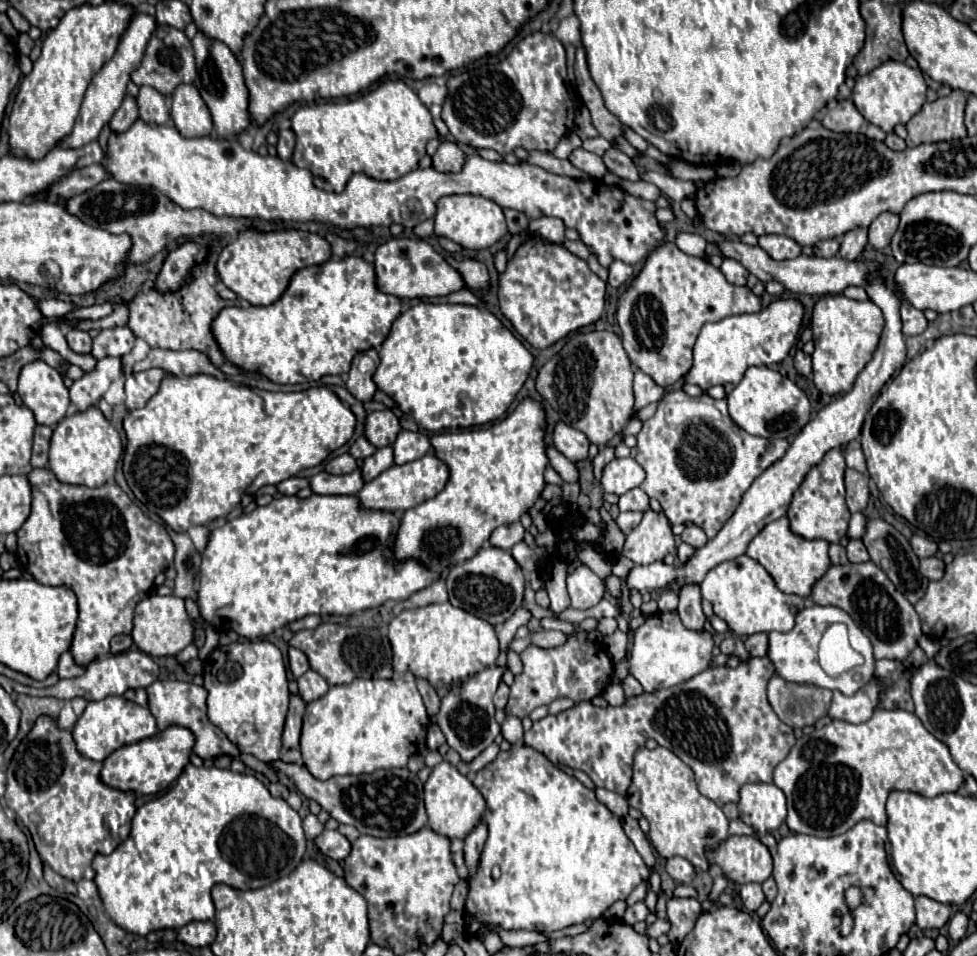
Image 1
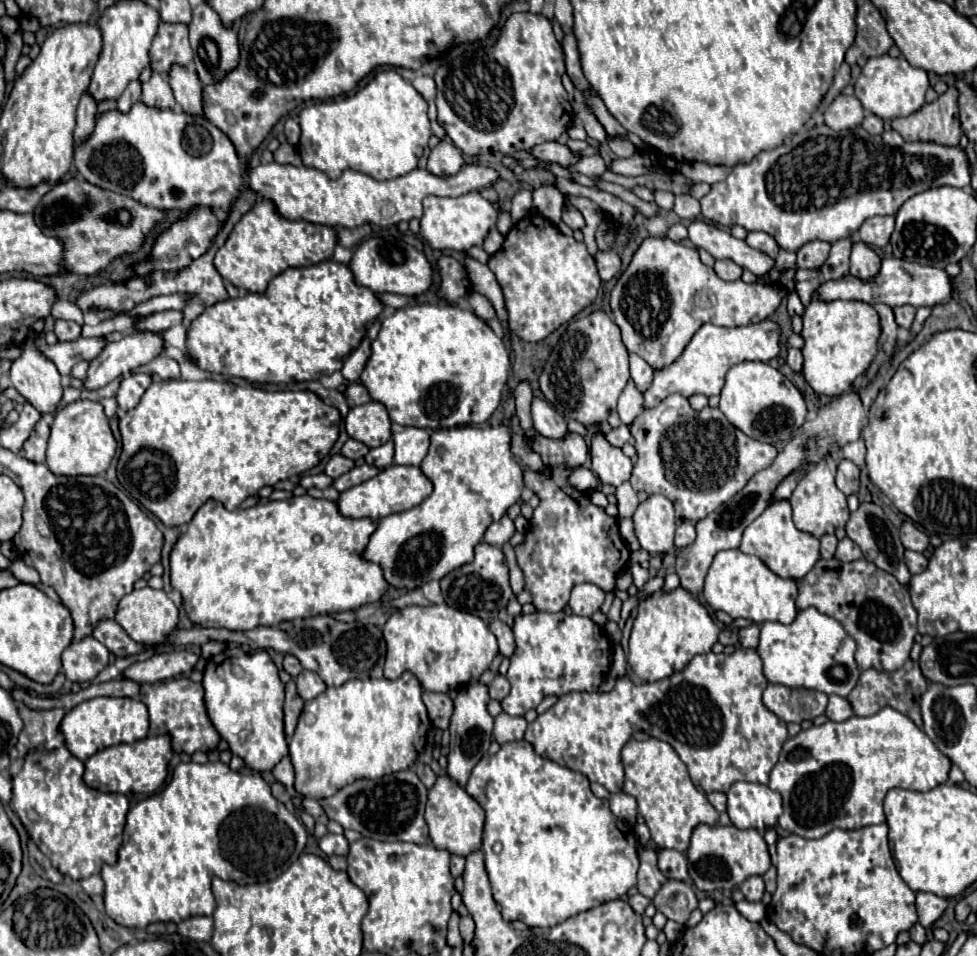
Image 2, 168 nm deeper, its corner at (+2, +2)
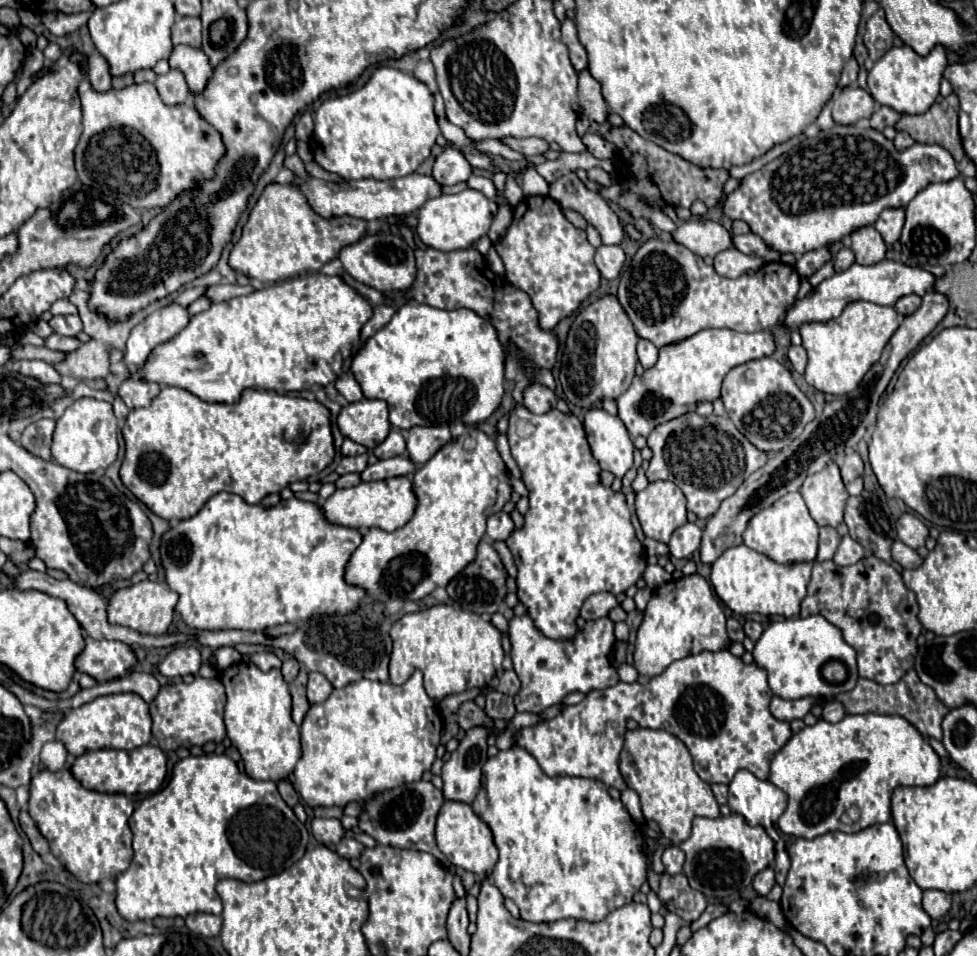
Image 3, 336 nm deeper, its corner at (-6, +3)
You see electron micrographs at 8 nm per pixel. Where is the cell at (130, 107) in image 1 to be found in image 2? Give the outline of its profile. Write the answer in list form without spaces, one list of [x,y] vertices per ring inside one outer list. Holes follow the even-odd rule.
[[[138,79],[136,81],[130,81],[128,87],[124,89],[124,93],[118,99],[118,109],[120,111],[128,111],[140,99],[140,93],[142,93],[142,83]]]

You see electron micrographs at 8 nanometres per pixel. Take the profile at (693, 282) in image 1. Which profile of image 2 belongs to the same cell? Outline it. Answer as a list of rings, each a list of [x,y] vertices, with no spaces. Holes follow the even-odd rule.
[[[646,237],[642,245],[636,249],[626,271],[618,277],[610,293],[610,307],[612,307],[616,325],[622,329],[622,341],[626,349],[646,359],[654,369],[662,369],[674,363],[682,355],[692,335],[704,323],[728,328],[760,323],[768,319],[770,313],[776,311],[784,295],[786,295],[786,289],[780,283],[744,283],[742,279],[724,281],[714,273],[712,267],[706,267],[700,261],[696,247],[676,243],[668,237]]]

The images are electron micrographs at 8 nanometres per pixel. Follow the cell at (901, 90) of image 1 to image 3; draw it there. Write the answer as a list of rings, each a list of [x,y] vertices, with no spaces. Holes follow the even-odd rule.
[[[910,46],[890,48],[868,72],[868,90],[872,98],[890,106],[900,114],[924,114],[936,100],[940,92],[942,72],[946,68],[946,50],[936,46],[928,56],[918,56]]]

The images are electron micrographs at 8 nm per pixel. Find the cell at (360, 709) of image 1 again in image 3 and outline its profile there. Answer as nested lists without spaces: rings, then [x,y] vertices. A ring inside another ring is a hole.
[[[414,672],[402,686],[390,682],[358,680],[340,690],[332,690],[326,702],[310,706],[300,726],[302,756],[294,768],[294,788],[308,806],[346,806],[348,802],[368,800],[372,792],[394,788],[396,784],[416,782],[422,772],[428,770],[436,758],[436,746],[440,742],[442,716],[438,704],[426,694],[422,672]]]

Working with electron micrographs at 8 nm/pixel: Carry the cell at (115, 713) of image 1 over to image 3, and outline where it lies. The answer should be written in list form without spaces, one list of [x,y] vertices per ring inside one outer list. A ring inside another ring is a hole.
[[[110,694],[92,700],[80,708],[70,710],[56,728],[56,738],[64,742],[72,758],[78,758],[90,750],[118,748],[134,750],[144,746],[152,738],[152,716],[148,704],[138,694]]]

